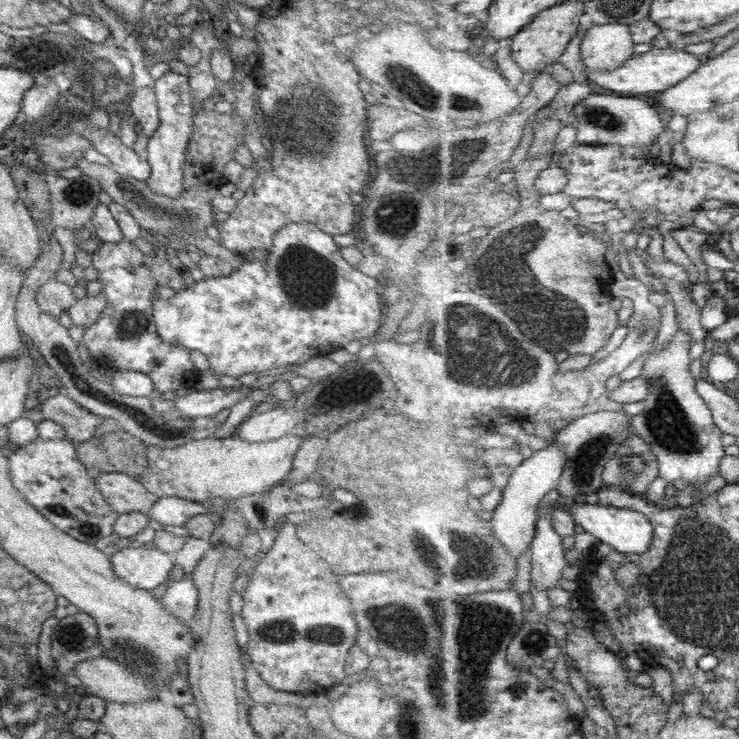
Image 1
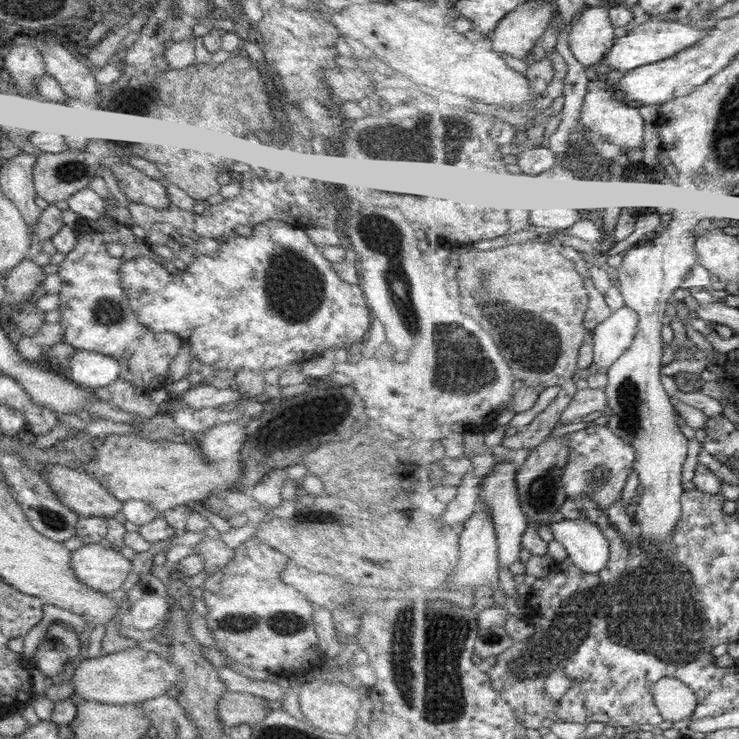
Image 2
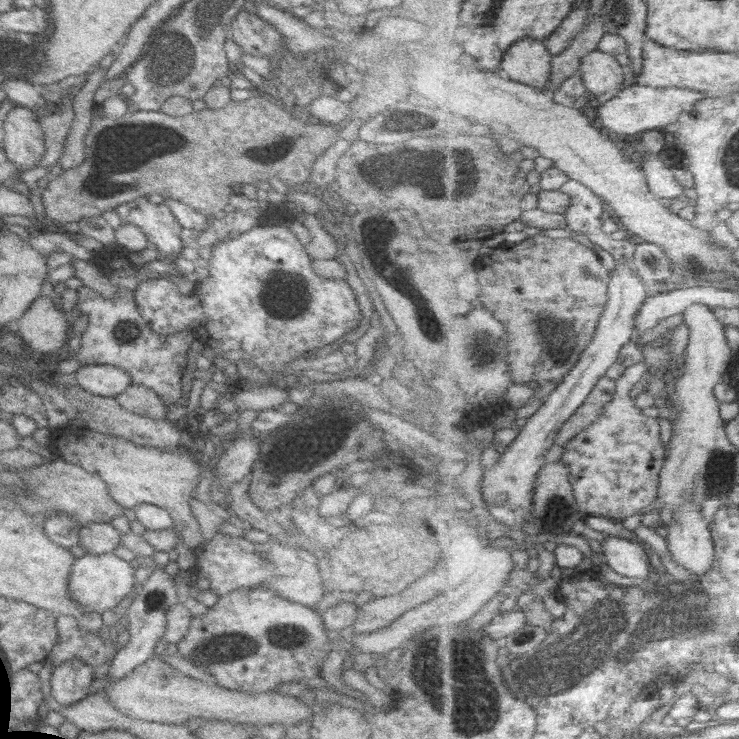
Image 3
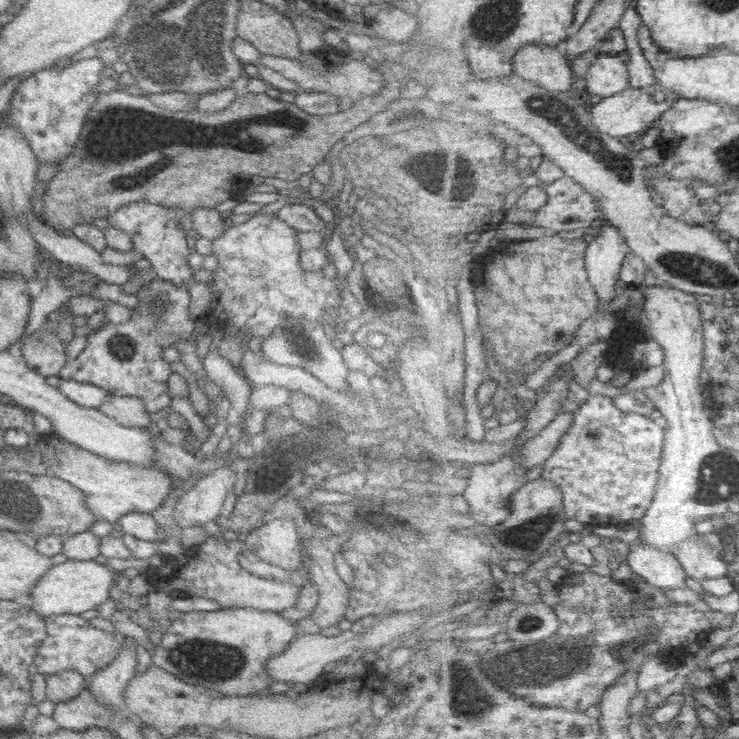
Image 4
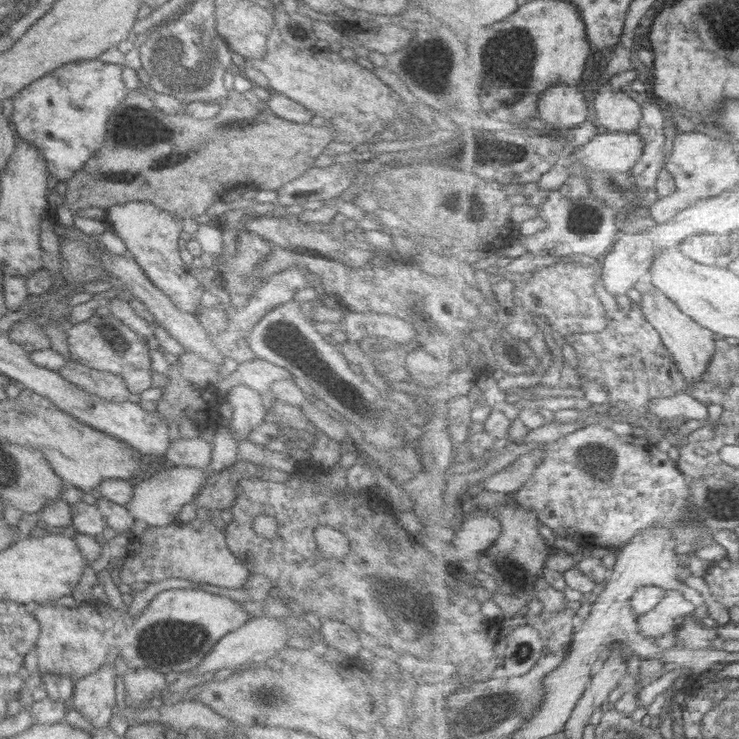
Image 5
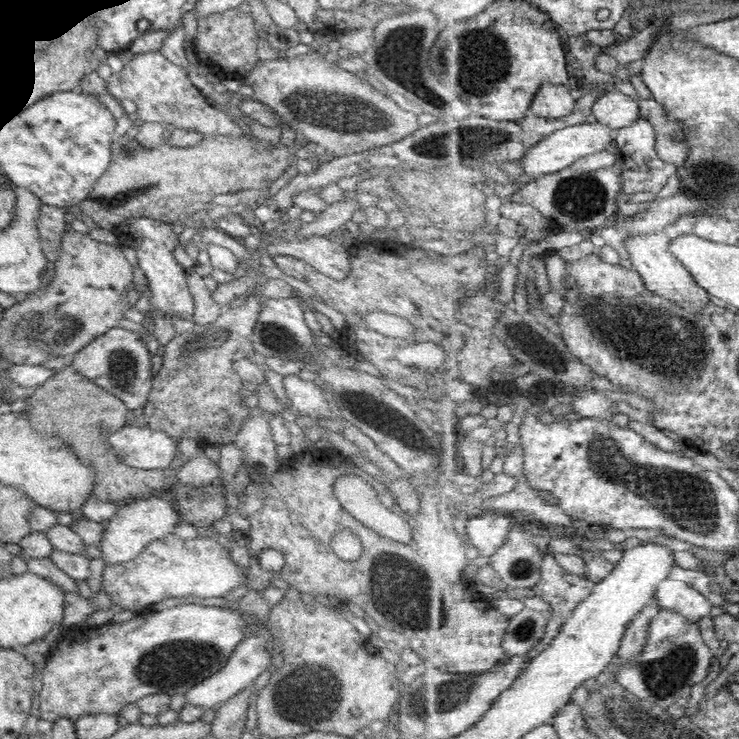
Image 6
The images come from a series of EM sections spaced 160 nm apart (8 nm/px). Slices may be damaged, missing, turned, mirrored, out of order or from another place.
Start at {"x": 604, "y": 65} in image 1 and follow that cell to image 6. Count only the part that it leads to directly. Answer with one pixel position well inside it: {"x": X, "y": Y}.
{"x": 615, "y": 110}

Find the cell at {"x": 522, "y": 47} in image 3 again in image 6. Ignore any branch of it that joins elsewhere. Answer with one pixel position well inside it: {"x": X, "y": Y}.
{"x": 552, "y": 101}

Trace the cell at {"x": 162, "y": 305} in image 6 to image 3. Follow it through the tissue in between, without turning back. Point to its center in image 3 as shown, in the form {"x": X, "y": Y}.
{"x": 156, "y": 222}

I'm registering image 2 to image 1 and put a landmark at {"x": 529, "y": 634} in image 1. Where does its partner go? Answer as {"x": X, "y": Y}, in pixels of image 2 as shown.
{"x": 489, "y": 636}

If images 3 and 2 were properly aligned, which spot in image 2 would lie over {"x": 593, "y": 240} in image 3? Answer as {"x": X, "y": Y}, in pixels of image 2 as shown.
{"x": 569, "y": 255}

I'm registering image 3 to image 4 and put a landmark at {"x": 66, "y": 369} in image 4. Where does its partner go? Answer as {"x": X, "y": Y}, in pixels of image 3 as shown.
{"x": 63, "y": 349}

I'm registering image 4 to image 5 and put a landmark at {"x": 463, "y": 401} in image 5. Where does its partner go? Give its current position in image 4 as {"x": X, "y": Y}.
{"x": 461, "y": 395}

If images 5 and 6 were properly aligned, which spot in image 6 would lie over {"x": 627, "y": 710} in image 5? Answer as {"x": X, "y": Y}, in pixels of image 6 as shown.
{"x": 652, "y": 701}

